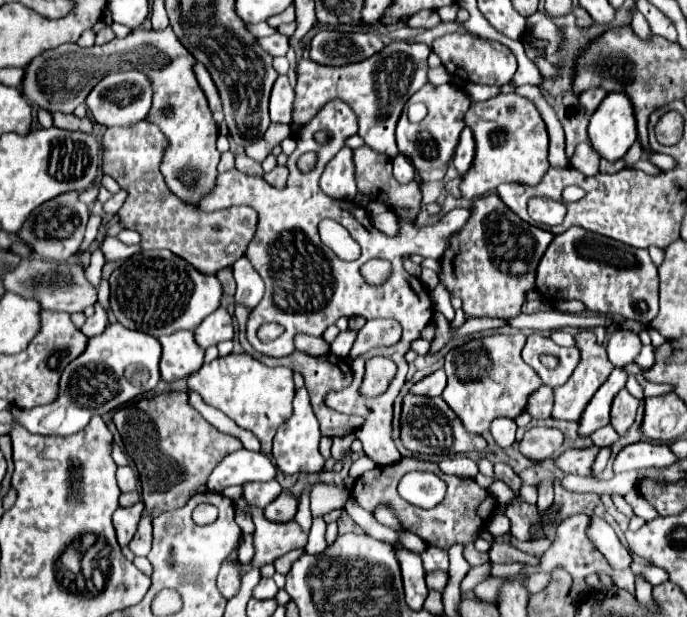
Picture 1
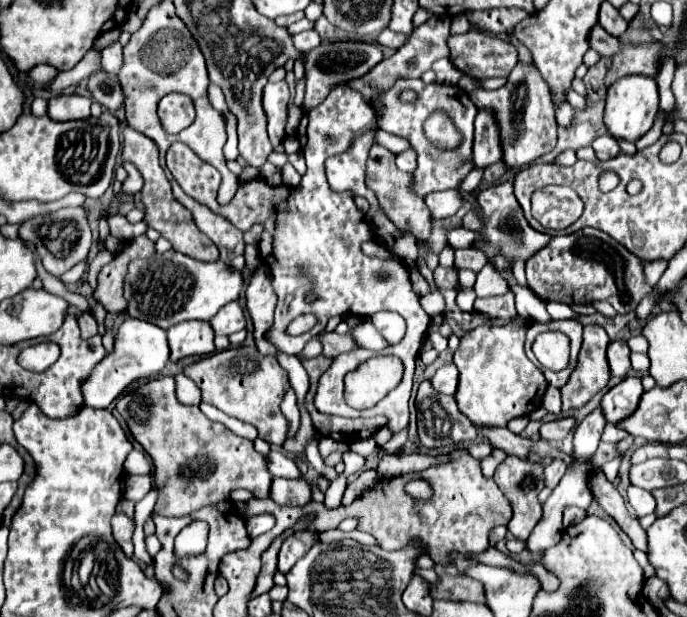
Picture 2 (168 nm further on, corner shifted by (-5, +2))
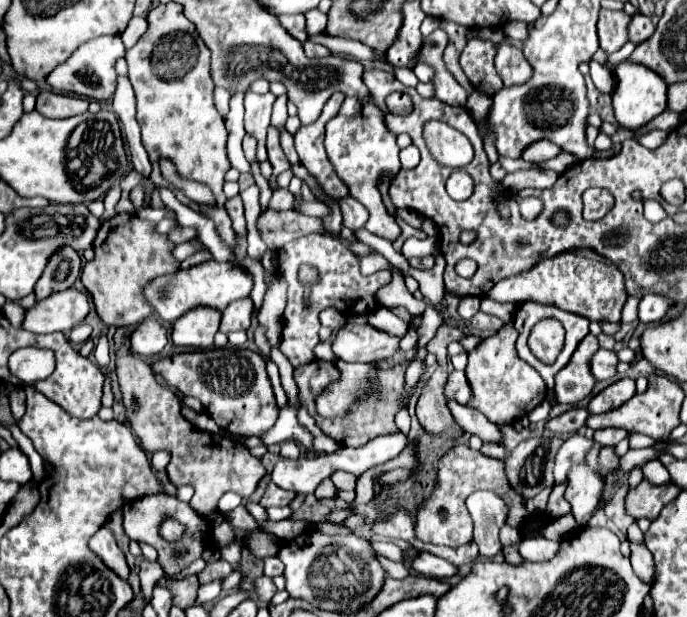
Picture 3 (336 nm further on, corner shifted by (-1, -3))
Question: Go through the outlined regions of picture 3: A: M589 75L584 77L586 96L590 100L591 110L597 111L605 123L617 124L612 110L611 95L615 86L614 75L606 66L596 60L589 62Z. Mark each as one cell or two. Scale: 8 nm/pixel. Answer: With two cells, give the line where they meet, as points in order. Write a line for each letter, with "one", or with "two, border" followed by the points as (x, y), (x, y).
A: two, border (589, 74), (592, 83), (600, 91), (610, 95)

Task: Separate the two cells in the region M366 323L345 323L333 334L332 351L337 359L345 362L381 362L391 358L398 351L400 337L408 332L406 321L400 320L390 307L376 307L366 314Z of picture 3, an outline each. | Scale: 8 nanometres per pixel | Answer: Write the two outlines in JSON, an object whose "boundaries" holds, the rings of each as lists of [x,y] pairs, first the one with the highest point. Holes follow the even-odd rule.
{"boundaries":[[[[376,307],[370,314],[366,314],[366,323],[381,332],[390,333],[392,336],[403,337],[408,332],[406,321],[400,320],[390,307]]],[[[345,323],[333,334],[332,351],[345,362],[381,362],[398,351],[400,337],[372,328],[369,323]]]]}

